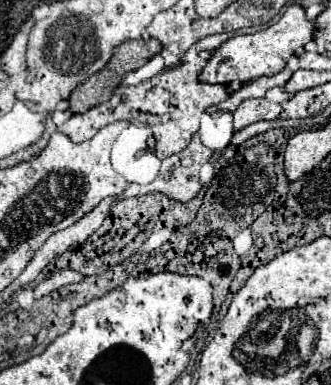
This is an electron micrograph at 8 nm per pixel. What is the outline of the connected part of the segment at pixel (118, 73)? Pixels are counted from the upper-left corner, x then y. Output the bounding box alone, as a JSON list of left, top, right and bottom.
[68,38,162,114]

